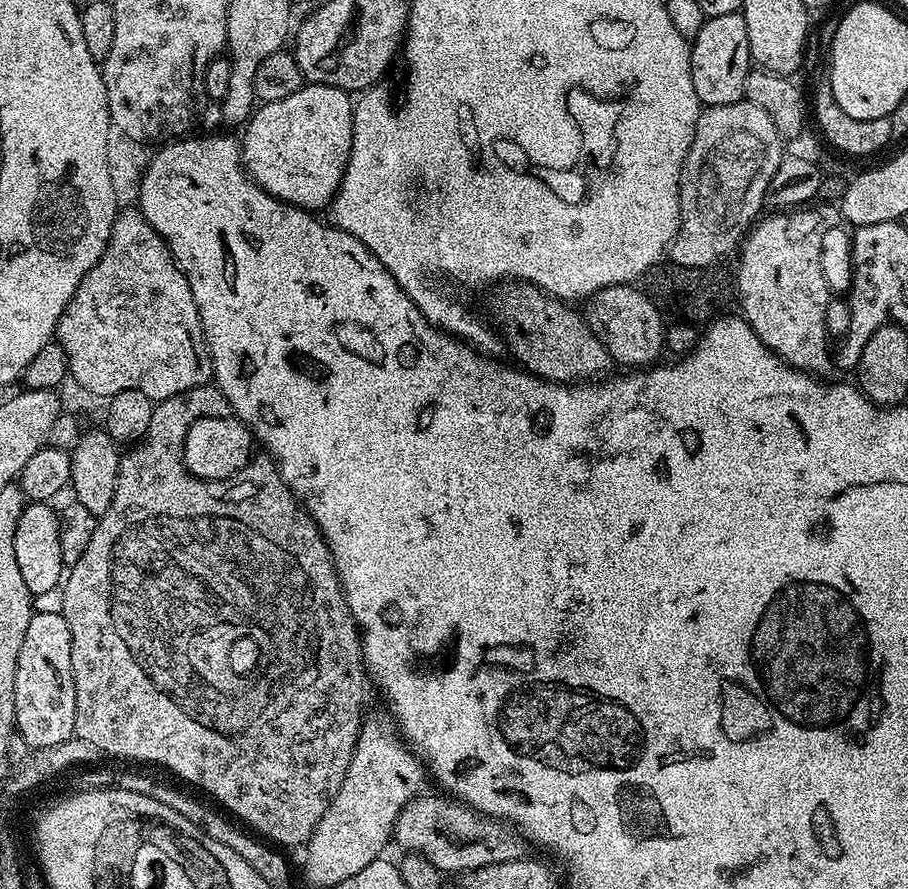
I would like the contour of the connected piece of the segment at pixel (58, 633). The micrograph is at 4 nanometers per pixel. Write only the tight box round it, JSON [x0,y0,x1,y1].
[14,611,76,749]

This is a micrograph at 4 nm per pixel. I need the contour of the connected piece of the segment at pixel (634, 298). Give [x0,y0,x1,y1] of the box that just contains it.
[586,284,666,370]

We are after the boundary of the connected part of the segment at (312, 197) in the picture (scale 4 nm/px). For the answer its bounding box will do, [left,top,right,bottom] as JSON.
[242,82,353,210]

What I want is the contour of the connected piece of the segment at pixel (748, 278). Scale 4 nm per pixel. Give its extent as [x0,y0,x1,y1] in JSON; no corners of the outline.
[734,207,837,374]

